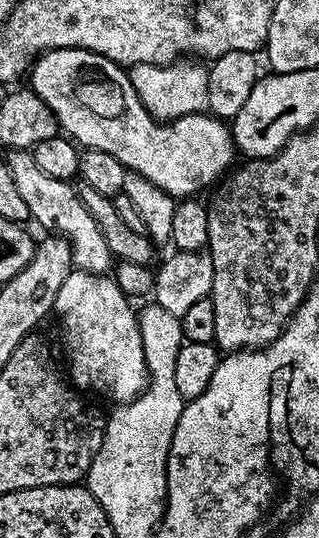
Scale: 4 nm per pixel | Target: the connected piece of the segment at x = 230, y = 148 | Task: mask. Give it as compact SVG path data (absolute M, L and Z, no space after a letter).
M54 48L51 52L42 53L29 69L29 87L32 92L36 92L46 102L49 110L53 110L60 129L76 145L83 148L92 148L93 150L105 150L105 154L113 154L113 158L117 158L117 162L124 164L128 170L135 172L139 176L144 176L149 182L153 182L158 188L165 190L176 198L191 198L199 194L202 188L208 187L207 189L210 189L232 167L231 159L237 156L235 140L231 137L231 129L220 117L210 114L200 114L198 116L182 116L170 122L156 120L154 116L149 114L149 110L145 110L145 106L141 102L137 90L133 90L133 82L131 81L128 69L122 64L114 64L107 56L90 52L84 48Z

